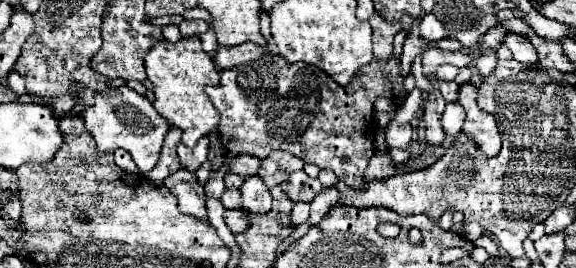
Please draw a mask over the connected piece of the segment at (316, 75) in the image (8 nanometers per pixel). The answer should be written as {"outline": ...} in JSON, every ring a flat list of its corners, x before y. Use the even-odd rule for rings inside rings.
{"outline":[[264,55,262,59,256,61,248,61,242,65,236,65,232,69,222,71,222,79,220,85,216,87,206,87,204,89,208,93,208,97,212,99,214,107,220,113,220,125,218,125,218,133,220,133,220,143,224,147,224,163,218,171,214,171,210,175,210,181,204,185,206,195,220,199,226,185,224,185,224,173,228,171,230,163,246,153,246,155,254,155,264,159,266,155,270,155,270,151,288,151,296,157,300,157,306,163,314,163,320,169,332,169,340,181,344,181,348,187,354,189,364,189,366,181,364,181,364,171,370,163,370,159,374,157,376,149,374,149,374,141,372,141,372,121,374,121,374,99,378,97,386,97,394,103,400,103,406,95,404,89,404,77,400,75,400,59,396,59,394,55,388,59,372,59,370,65,366,65,358,79,354,79,354,83,342,87,336,81,330,79,330,75,326,75,322,69,308,65,304,61,298,63,290,63,286,59,282,59,280,55]]}

